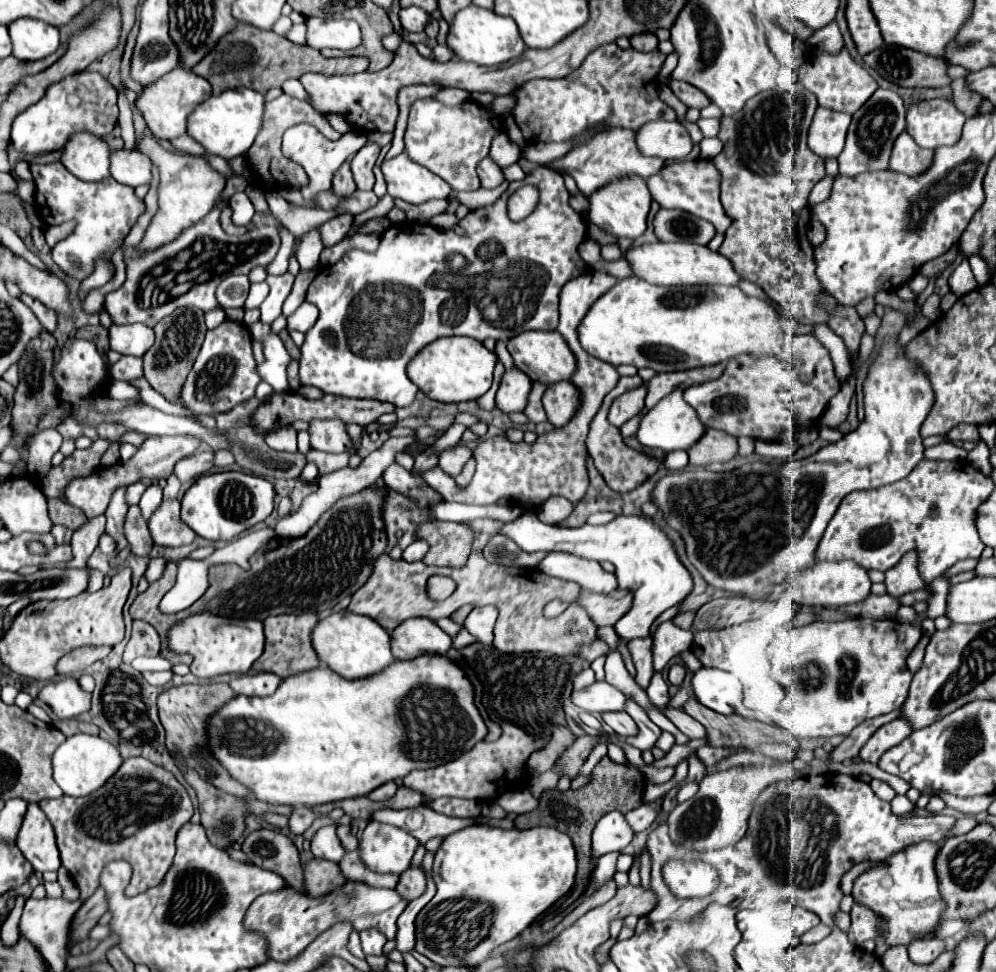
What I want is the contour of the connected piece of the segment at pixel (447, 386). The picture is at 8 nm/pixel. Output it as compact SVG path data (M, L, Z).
M445 336L429 342L415 354L415 358L407 364L407 376L431 400L467 402L481 398L489 390L493 382L493 368L495 354L481 342L467 336Z

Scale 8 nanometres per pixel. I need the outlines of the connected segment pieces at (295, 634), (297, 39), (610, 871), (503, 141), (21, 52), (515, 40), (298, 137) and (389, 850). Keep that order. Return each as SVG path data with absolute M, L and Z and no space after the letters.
M285 614L285 616L269 616L263 620L265 630L265 650L261 658L253 664L257 672L273 672L279 678L289 678L293 674L313 670L319 666L317 654L311 646L311 626L319 622L315 614Z
M303 22L301 24L293 24L289 28L289 32L285 34L285 38L291 40L291 42L295 42L295 44L303 44L305 42L305 24Z
M609 852L609 854L599 858L599 864L595 868L595 882L597 882L597 886L601 886L605 880L613 878L617 856L619 856L619 852Z
M499 132L499 134L493 138L493 142L491 142L491 152L489 152L489 156L491 156L501 168L505 168L505 166L515 164L515 162L519 160L519 146L513 144L505 132Z
M19 18L7 24L13 44L13 56L19 60L41 60L61 44L59 30L51 24L33 18Z
M467 6L465 10L459 10L453 22L449 24L447 48L453 50L453 54L461 60L475 62L481 66L493 66L493 64L501 64L501 62L521 56L525 50L525 44L521 42L519 30L511 18L497 16L493 10Z
M297 124L293 128L289 128L283 136L283 148L289 148L289 158L291 160L305 160L305 172L309 176L309 182L307 186L297 186L297 188L281 188L279 194L293 206L307 206L311 208L315 204L315 196L319 192L325 192L331 188L331 180L333 180L333 174L335 170L355 152L359 152L359 148L365 144L365 136L363 134L357 134L357 132L347 132L343 134L339 140L331 142L327 140L315 126L311 124Z
M371 820L359 840L359 858L373 872L403 874L419 846L407 830Z

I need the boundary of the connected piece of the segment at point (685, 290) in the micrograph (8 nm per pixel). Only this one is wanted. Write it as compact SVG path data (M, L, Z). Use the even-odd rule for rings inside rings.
M631 276L631 278L619 280L607 294L603 294L591 306L591 310L587 312L587 316L583 318L583 322L579 326L579 340L581 340L581 346L591 356L595 356L603 362L609 362L613 366L631 364L635 368L653 368L655 372L677 372L677 370L691 370L691 368L699 368L699 366L713 366L713 364L737 358L741 354L751 354L751 356L757 356L757 358L759 356L777 356L783 350L785 332L781 328L781 316L779 316L779 312L775 310L775 306L771 302L755 298L755 296L747 296L747 294L743 296L743 292L735 286L673 286L673 288L667 288L667 286L655 286L655 284L649 284L649 282L645 282L637 276Z

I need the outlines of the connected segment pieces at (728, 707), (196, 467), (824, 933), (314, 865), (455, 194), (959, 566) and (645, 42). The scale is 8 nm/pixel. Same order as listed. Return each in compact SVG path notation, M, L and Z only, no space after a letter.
M699 668L693 672L691 690L703 706L719 714L733 714L743 694L739 680L717 668Z
M201 452L191 458L183 458L181 462L177 462L173 472L183 482L183 480L199 478L199 476L207 474L209 470L213 470L213 452Z
M819 924L819 926L815 926L813 930L809 930L807 934L803 934L803 936L801 936L801 942L803 942L803 944L815 944L815 942L821 942L823 938L827 938L829 934L831 934L831 926Z
M313 858L309 864L305 864L307 894L311 894L313 898L331 894L337 888L341 888L345 882L347 882L347 878L343 876L337 862Z
M504 181L495 189L484 189L480 187L475 191L463 192L452 190L450 197L455 198L459 203L466 205L470 210L491 205L507 190L509 182Z
M965 559L954 564L949 570L946 570L943 576L954 576L964 571L973 570L978 563L978 559Z
M643 32L643 34L635 34L635 36L631 36L629 42L631 42L631 46L633 46L635 50L649 52L649 50L655 50L655 48L657 48L657 42L659 42L659 40L657 40L655 34L647 34L647 32Z

